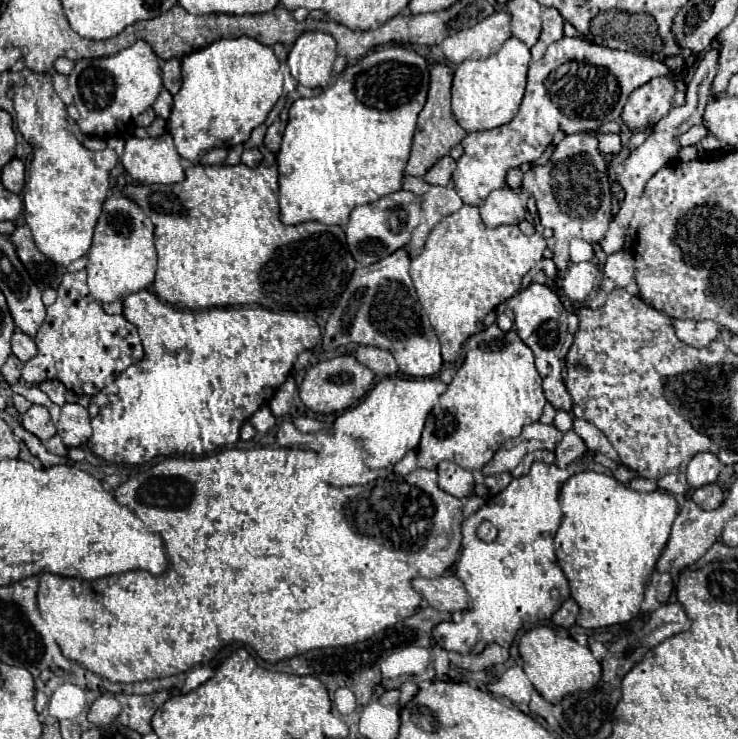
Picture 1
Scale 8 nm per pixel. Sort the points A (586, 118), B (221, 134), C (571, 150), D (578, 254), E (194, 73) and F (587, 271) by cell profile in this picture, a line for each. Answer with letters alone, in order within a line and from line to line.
A
B E
C
D
F

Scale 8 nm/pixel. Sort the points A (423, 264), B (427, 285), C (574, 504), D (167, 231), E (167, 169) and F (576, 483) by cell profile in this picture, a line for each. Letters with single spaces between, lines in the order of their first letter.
A B
C F
D
E

